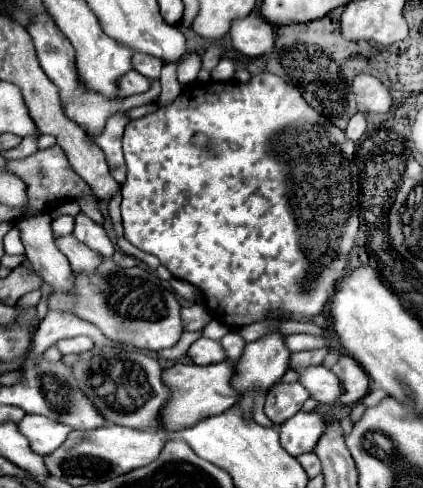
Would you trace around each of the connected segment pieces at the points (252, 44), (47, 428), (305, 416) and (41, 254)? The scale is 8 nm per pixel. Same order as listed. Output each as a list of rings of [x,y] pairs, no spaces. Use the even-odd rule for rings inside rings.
[[[248,14],[246,18],[238,18],[230,26],[230,38],[234,38],[234,48],[246,56],[262,56],[274,46],[274,30],[270,24],[266,24],[258,14]]]
[[[26,414],[20,422],[20,432],[30,440],[32,450],[36,450],[42,456],[52,454],[56,448],[60,448],[68,434],[72,432],[72,426],[60,424],[56,420],[50,420],[46,416],[34,416]]]
[[[300,412],[280,426],[280,442],[292,456],[312,452],[326,430],[326,420],[320,412]]]
[[[30,214],[16,222],[16,226],[20,228],[28,264],[50,286],[56,286],[56,290],[68,290],[68,274],[72,274],[72,270],[68,258],[64,258],[54,244],[50,222],[52,218],[48,214]]]

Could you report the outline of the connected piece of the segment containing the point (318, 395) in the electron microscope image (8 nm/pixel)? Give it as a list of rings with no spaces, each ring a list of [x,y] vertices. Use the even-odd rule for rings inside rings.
[[[306,366],[298,368],[298,382],[310,392],[314,400],[320,404],[336,404],[336,398],[340,396],[340,384],[332,370],[324,366]]]

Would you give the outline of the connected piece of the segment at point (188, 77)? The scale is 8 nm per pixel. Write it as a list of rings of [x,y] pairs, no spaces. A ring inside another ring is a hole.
[[[187,53],[177,65],[178,81],[182,85],[195,81],[201,65],[201,59],[198,54]]]

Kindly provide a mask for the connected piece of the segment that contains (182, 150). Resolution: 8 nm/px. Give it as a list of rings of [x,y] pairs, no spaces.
[[[258,74],[252,76],[248,84],[240,82],[204,82],[188,86],[172,104],[160,106],[156,112],[132,120],[124,130],[124,158],[128,166],[128,178],[122,184],[122,226],[124,236],[130,244],[142,252],[154,254],[160,262],[172,272],[174,278],[186,280],[200,288],[206,298],[206,306],[214,320],[220,320],[228,326],[240,328],[256,320],[234,320],[234,318],[266,318],[272,310],[282,310],[292,314],[296,322],[310,322],[312,316],[320,314],[328,298],[332,296],[334,284],[342,278],[348,264],[348,252],[354,246],[358,232],[358,170],[354,164],[354,142],[346,140],[344,132],[322,118],[312,106],[306,104],[302,94],[286,84],[276,74]]]

